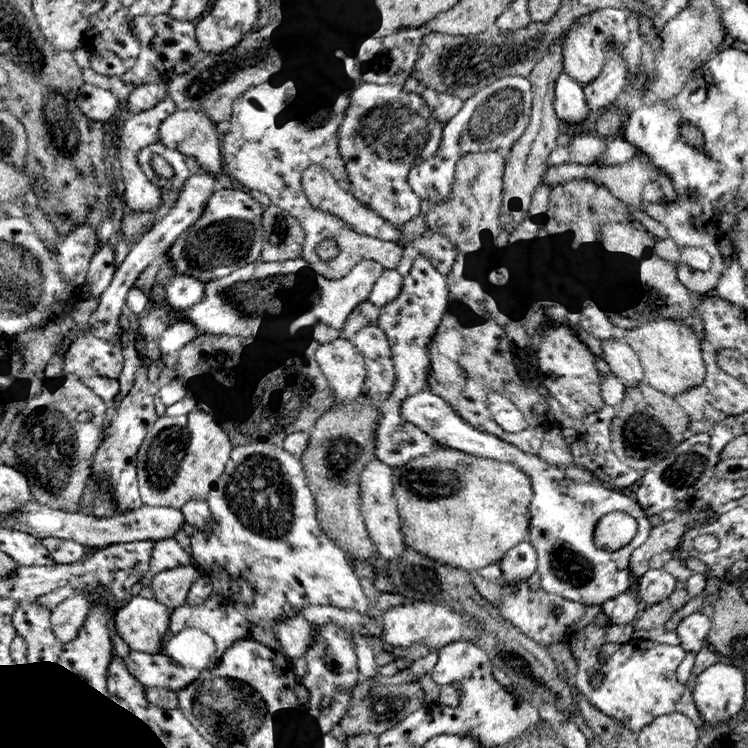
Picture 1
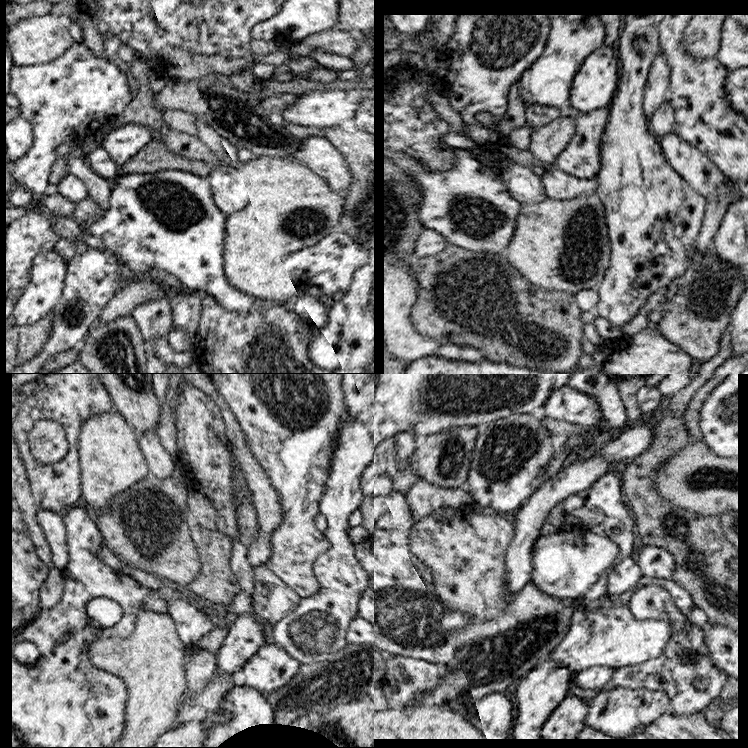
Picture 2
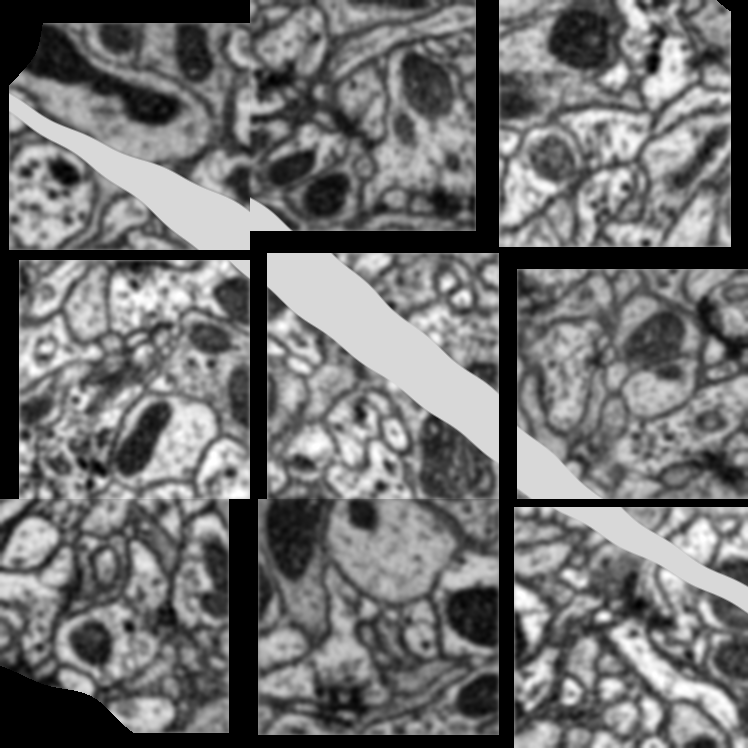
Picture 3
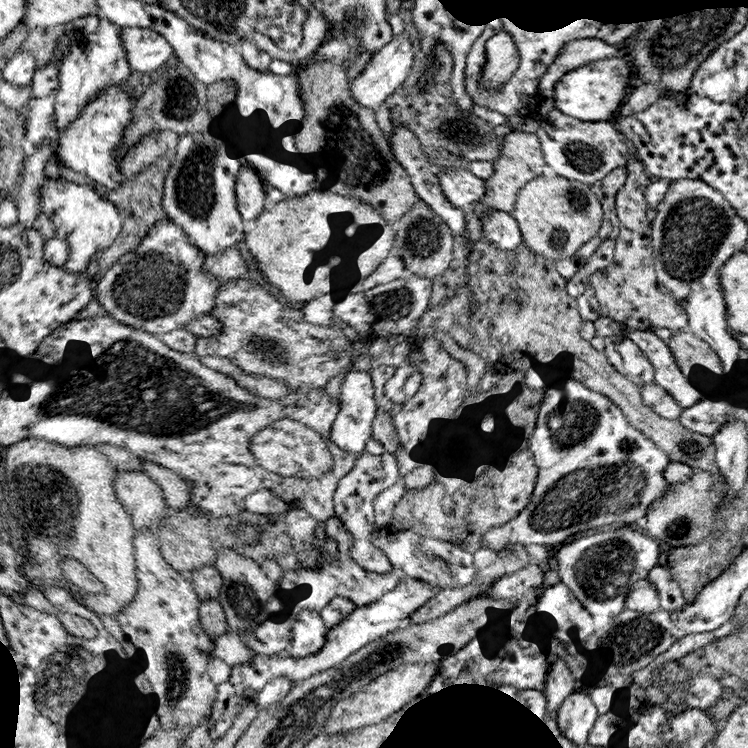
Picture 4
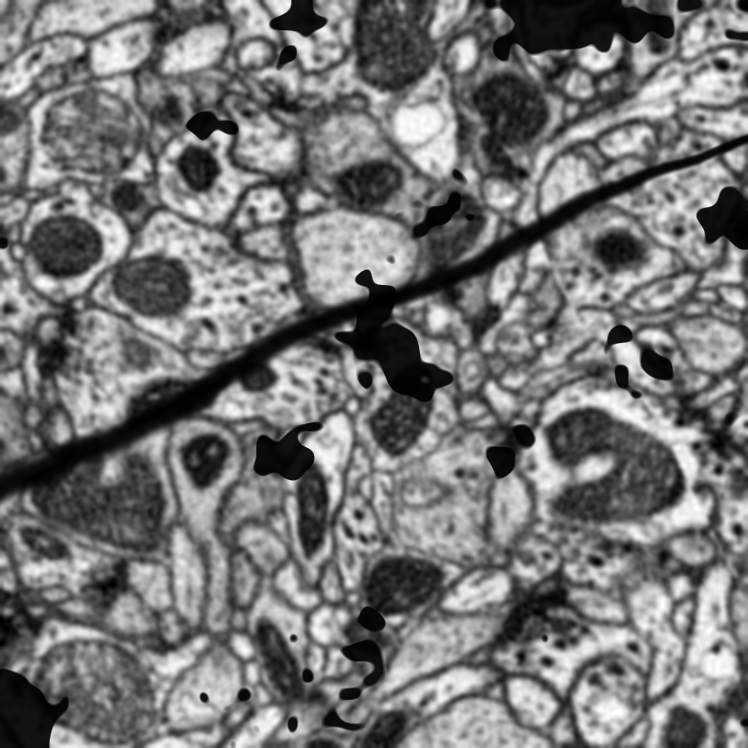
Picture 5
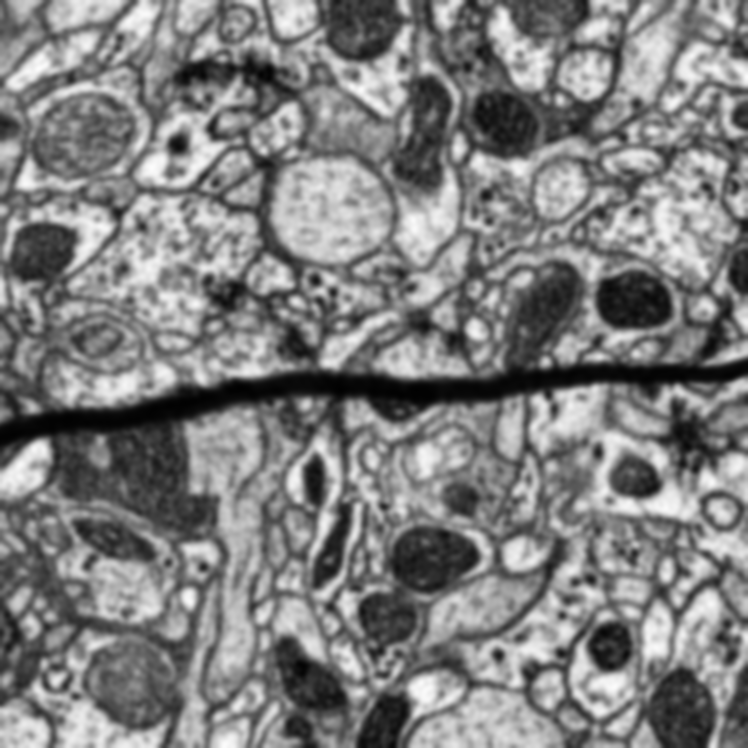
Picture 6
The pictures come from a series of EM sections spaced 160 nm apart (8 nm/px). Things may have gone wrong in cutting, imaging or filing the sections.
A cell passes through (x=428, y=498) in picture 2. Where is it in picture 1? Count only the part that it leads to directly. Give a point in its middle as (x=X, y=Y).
(x=323, y=193)

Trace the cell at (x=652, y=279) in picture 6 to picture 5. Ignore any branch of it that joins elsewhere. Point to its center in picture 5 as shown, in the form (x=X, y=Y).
(x=599, y=261)

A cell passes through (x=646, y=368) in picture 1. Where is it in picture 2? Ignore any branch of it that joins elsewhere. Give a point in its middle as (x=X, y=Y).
(x=110, y=453)

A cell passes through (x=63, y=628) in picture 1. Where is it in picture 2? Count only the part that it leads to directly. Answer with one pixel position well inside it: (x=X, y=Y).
(x=657, y=90)

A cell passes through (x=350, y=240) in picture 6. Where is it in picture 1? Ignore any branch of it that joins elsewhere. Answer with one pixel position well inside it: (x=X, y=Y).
(x=464, y=508)

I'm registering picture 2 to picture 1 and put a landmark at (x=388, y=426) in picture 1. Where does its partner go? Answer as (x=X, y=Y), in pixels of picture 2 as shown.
(x=330, y=276)

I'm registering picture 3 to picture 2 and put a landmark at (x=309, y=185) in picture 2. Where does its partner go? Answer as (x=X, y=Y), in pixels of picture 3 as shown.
(x=354, y=548)

